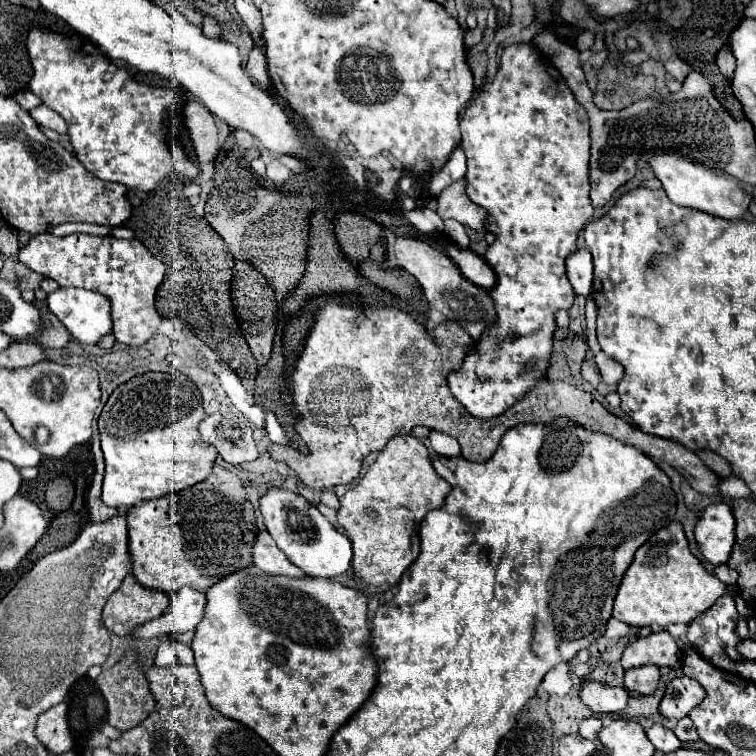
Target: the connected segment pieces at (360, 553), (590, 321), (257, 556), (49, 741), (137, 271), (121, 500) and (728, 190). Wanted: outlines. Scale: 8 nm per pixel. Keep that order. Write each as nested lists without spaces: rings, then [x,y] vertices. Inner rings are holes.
[[[400,435],[386,443],[364,473],[334,491],[340,499],[338,523],[354,547],[352,567],[356,577],[366,585],[392,587],[420,553],[420,521],[426,513],[444,505],[452,487],[432,469],[424,443],[412,435]]]
[[[588,297],[586,301],[586,331],[588,331],[588,345],[592,349],[592,353],[598,353],[600,351],[600,345],[596,341],[596,315],[598,315],[598,307],[594,303],[592,297]]]
[[[266,531],[258,533],[254,549],[252,549],[252,555],[254,555],[254,565],[258,569],[262,569],[264,573],[288,575],[292,579],[296,579],[296,577],[306,579],[308,577],[308,575],[304,575],[304,571],[300,571],[294,563],[290,563],[286,559],[286,555],[278,549],[278,545],[270,539],[270,535]]]
[[[68,703],[54,705],[46,713],[42,713],[38,717],[36,735],[54,755],[62,755],[72,749],[74,739],[68,725]]]
[[[42,233],[34,235],[28,245],[18,249],[18,261],[44,277],[52,277],[60,287],[72,285],[106,295],[112,303],[116,341],[140,347],[158,335],[162,317],[154,307],[154,297],[158,285],[166,277],[166,265],[138,239],[116,239],[112,235],[94,237],[84,233],[54,237]]]
[[[144,373],[120,385],[104,405],[98,419],[106,473],[102,485],[102,501],[108,507],[128,509],[140,501],[158,499],[166,493],[180,491],[204,481],[214,465],[216,449],[200,439],[198,425],[204,419],[204,407],[198,387],[182,373]]]
[[[662,153],[662,155],[652,155],[648,159],[648,167],[654,171],[654,175],[662,181],[662,187],[666,191],[666,195],[672,199],[672,203],[682,205],[682,207],[692,207],[692,209],[700,209],[704,213],[722,217],[722,219],[742,219],[744,213],[748,211],[750,205],[750,195],[738,185],[738,181],[734,177],[728,175],[716,175],[716,171],[688,161],[684,157],[678,157],[674,153]]]

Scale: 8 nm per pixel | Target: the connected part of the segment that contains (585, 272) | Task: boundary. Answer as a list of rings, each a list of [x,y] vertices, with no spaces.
[[[580,249],[566,259],[566,273],[576,295],[588,297],[592,293],[592,255],[588,249]]]

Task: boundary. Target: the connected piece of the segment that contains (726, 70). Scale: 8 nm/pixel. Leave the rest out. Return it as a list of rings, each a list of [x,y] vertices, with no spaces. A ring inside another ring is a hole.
[[[722,47],[722,49],[718,51],[716,63],[718,63],[718,67],[720,67],[720,73],[722,73],[726,79],[732,79],[734,69],[736,69],[736,59],[734,59],[730,47]]]

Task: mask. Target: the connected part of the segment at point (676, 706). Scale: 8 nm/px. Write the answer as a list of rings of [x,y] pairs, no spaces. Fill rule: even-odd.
[[[676,677],[666,685],[666,693],[660,701],[660,713],[666,719],[686,717],[702,699],[706,691],[702,685],[690,677]]]

